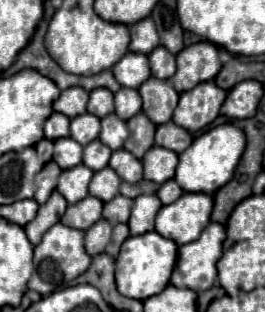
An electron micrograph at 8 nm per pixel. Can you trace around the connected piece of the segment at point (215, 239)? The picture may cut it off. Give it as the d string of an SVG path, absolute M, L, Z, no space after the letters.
M212 222L196 242L178 248L178 264L172 272L170 284L176 288L188 288L202 292L216 282L216 262L222 256L222 242L226 230L222 224Z

